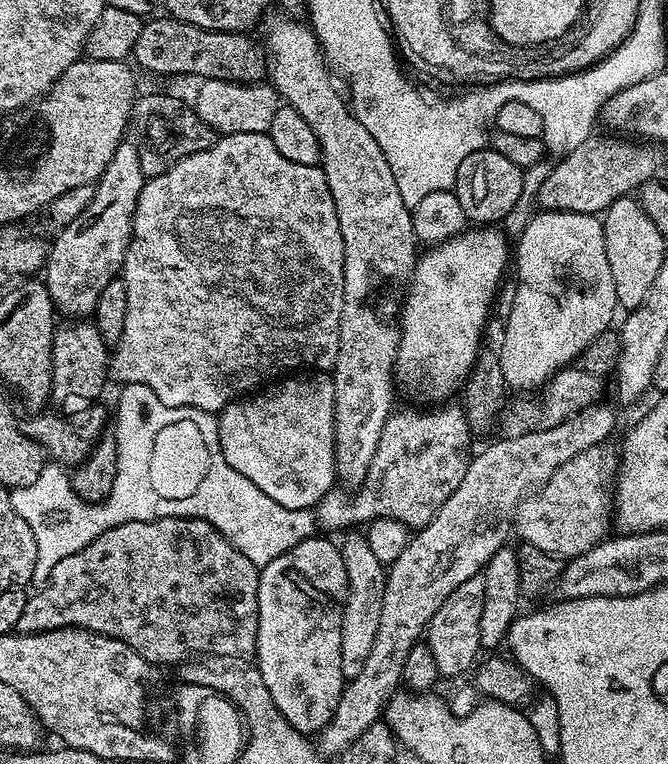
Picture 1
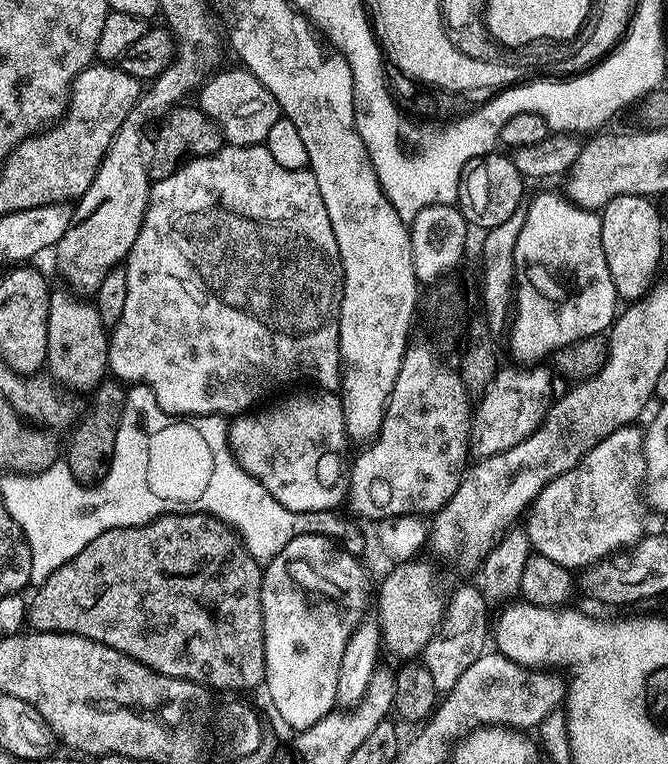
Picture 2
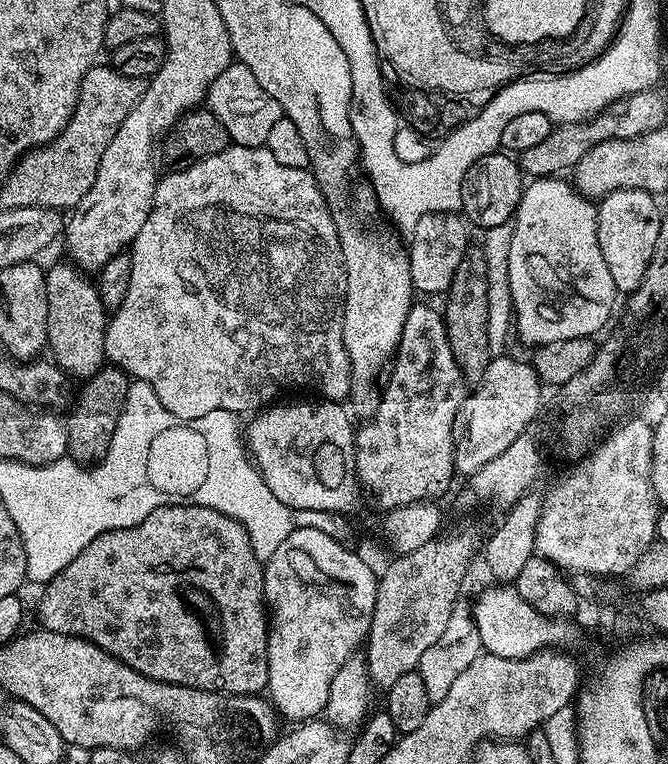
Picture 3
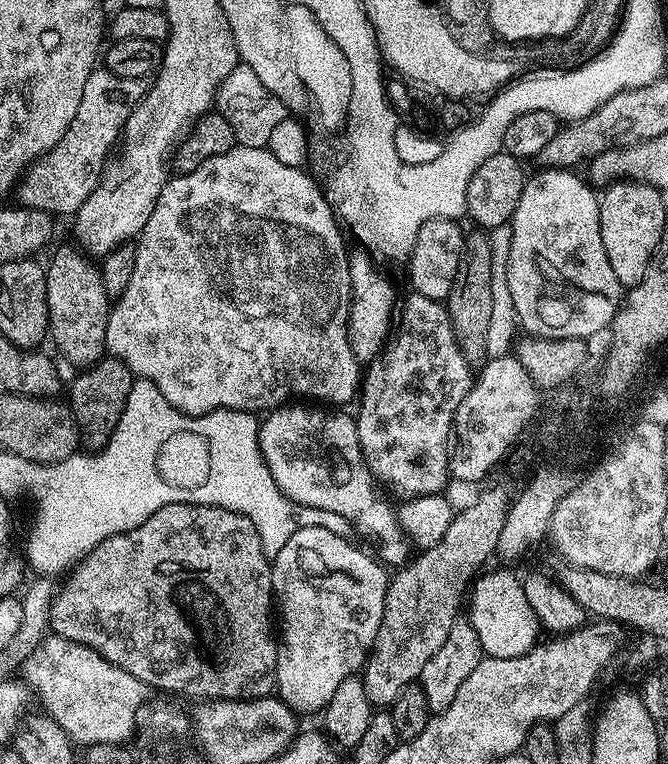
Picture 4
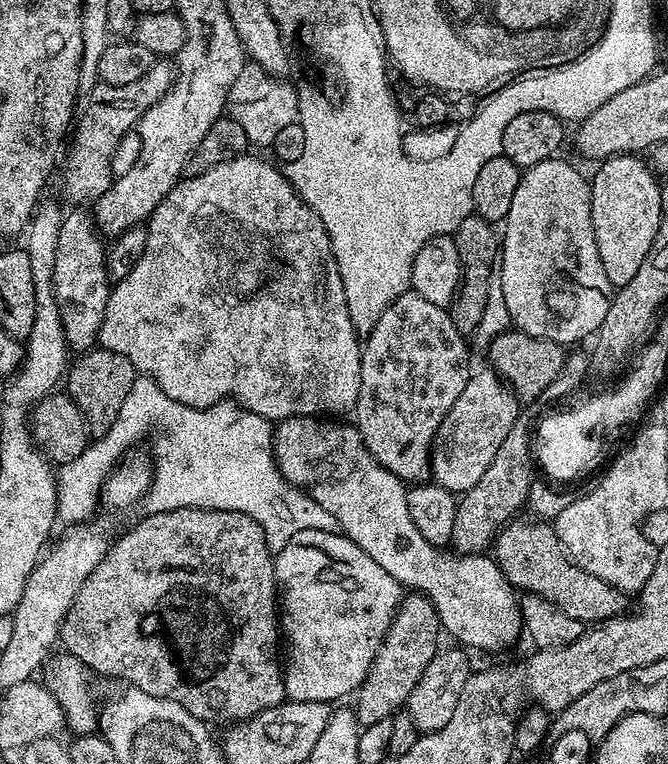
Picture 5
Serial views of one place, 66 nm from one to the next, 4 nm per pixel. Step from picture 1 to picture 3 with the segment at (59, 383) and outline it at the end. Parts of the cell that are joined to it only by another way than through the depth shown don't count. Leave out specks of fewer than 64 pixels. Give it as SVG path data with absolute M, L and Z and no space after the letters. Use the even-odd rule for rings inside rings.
M63 263L54 265L52 269L49 267L44 274L48 295L47 351L61 372L69 377L87 378L105 367L104 347L110 316L102 306L95 283L75 264Z

